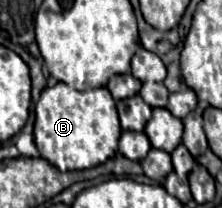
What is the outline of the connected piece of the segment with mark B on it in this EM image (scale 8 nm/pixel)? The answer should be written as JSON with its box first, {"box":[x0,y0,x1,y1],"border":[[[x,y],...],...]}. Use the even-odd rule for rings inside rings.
{"box":[34,83,120,171],"border":[[[66,83],[46,87],[36,103],[34,139],[40,157],[60,171],[80,171],[104,163],[114,157],[120,139],[120,121],[112,93],[106,87],[76,91]]]}

